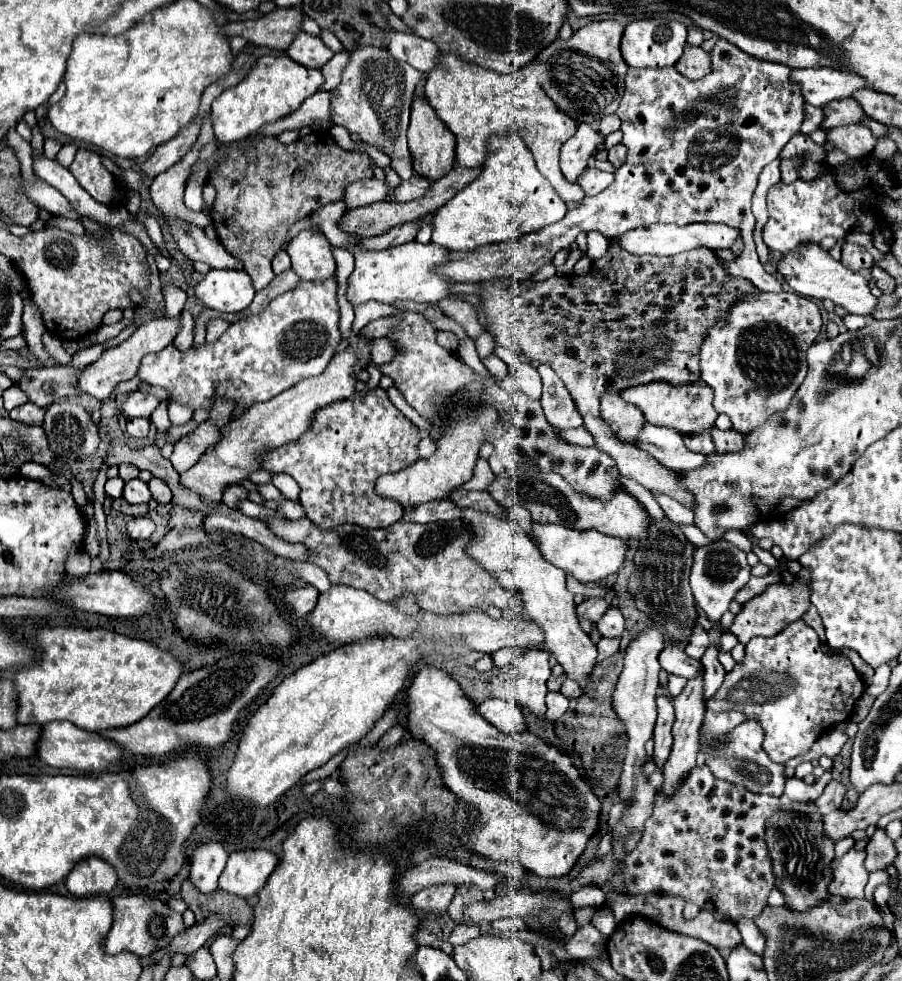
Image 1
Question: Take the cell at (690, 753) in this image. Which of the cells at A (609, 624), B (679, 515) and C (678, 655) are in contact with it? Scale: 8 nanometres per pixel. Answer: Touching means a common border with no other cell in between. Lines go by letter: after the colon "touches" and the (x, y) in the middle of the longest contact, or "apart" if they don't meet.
A: apart
B: apart
C: touches (695, 674)

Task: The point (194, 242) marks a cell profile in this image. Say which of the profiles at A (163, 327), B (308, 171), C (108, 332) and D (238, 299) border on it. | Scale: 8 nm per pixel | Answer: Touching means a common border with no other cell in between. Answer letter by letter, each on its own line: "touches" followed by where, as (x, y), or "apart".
A: apart
B: touches (231, 253)
C: apart
D: touches (228, 268)

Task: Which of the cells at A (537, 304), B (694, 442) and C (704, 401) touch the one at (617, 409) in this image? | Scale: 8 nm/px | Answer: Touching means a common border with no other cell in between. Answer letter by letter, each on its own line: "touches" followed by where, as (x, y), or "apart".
A: touches (607, 423)
B: apart
C: touches (635, 404)

